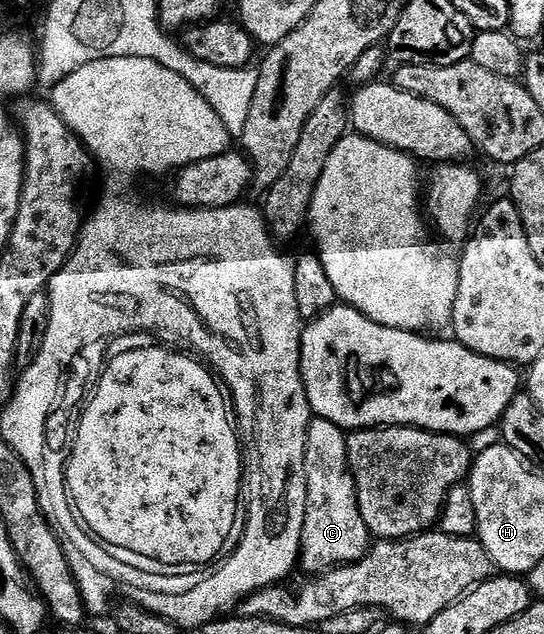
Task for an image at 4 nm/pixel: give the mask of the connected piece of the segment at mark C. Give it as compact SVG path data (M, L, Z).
M327 417L321 419L314 418L310 422L307 433L305 434L305 524L301 527L301 553L299 556L300 566L306 567L307 570L313 571L309 573L324 573L332 568L342 566L346 563L356 563L357 560L364 557L366 551L371 546L371 534L363 519L360 517L360 511L356 499L356 485L354 483L354 475L349 468L346 432L340 427L336 427Z

